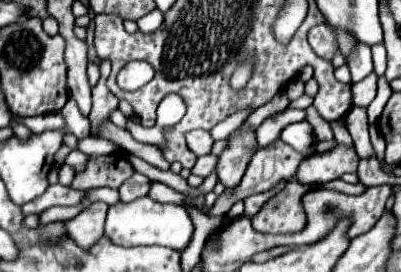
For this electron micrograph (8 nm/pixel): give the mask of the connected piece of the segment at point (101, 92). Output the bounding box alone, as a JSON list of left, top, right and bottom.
[89,59,119,137]

